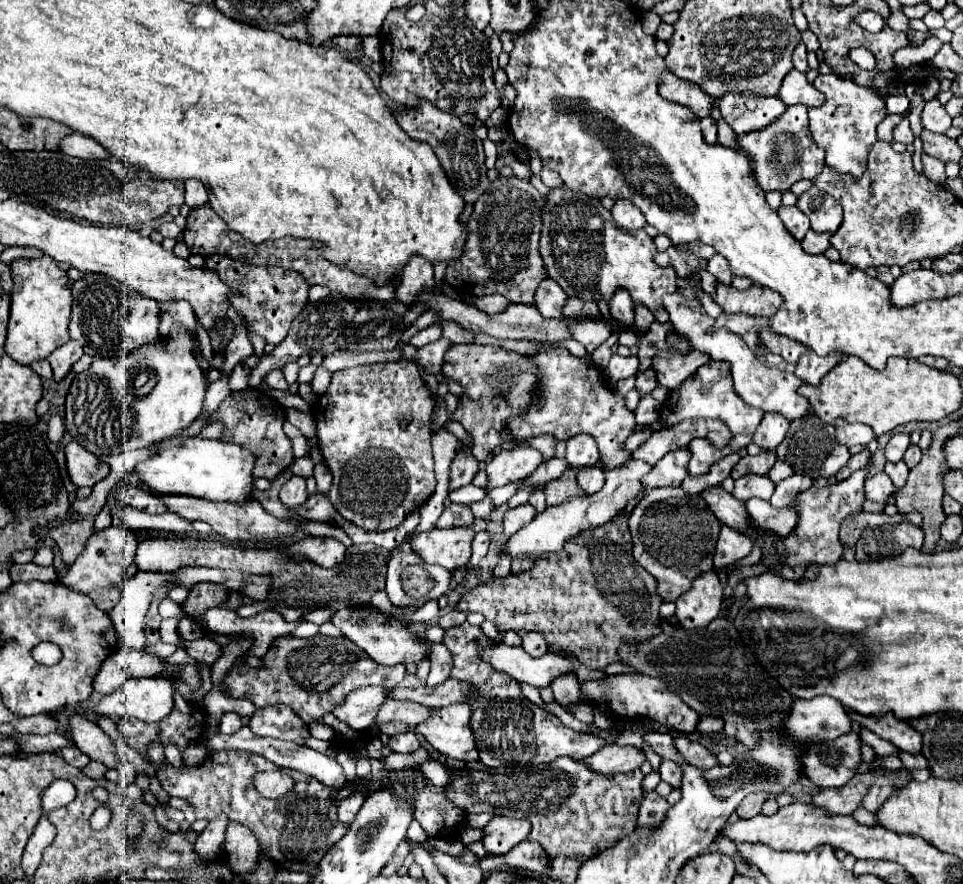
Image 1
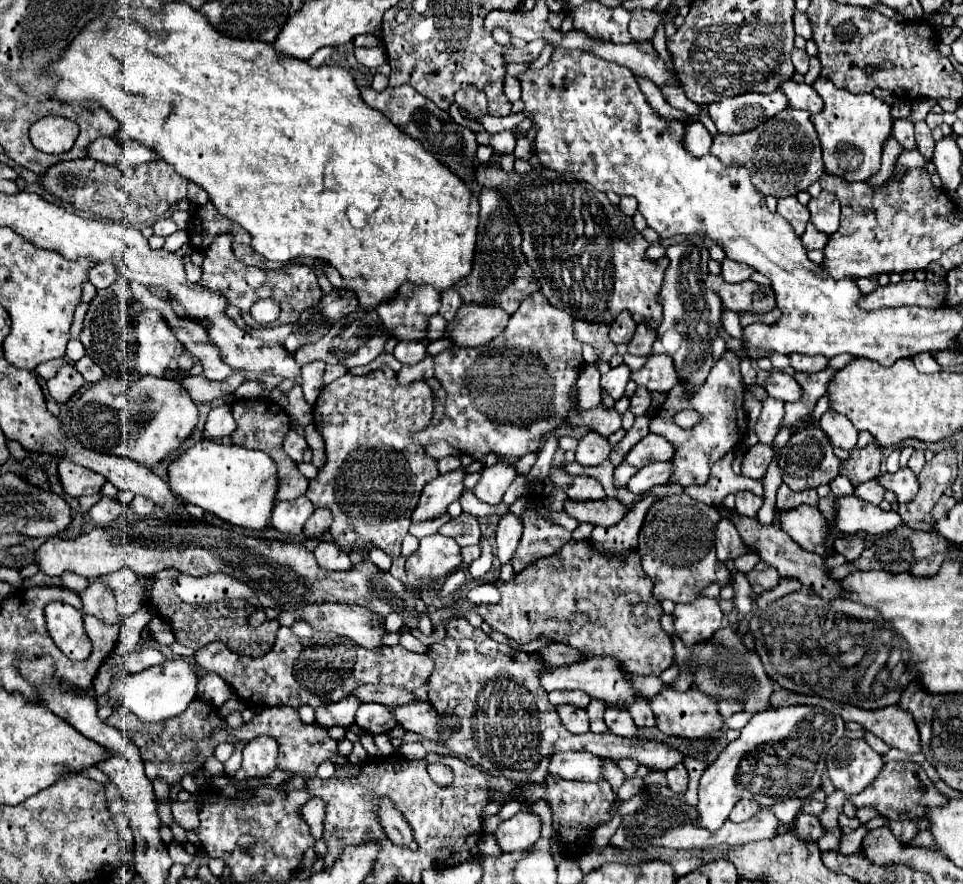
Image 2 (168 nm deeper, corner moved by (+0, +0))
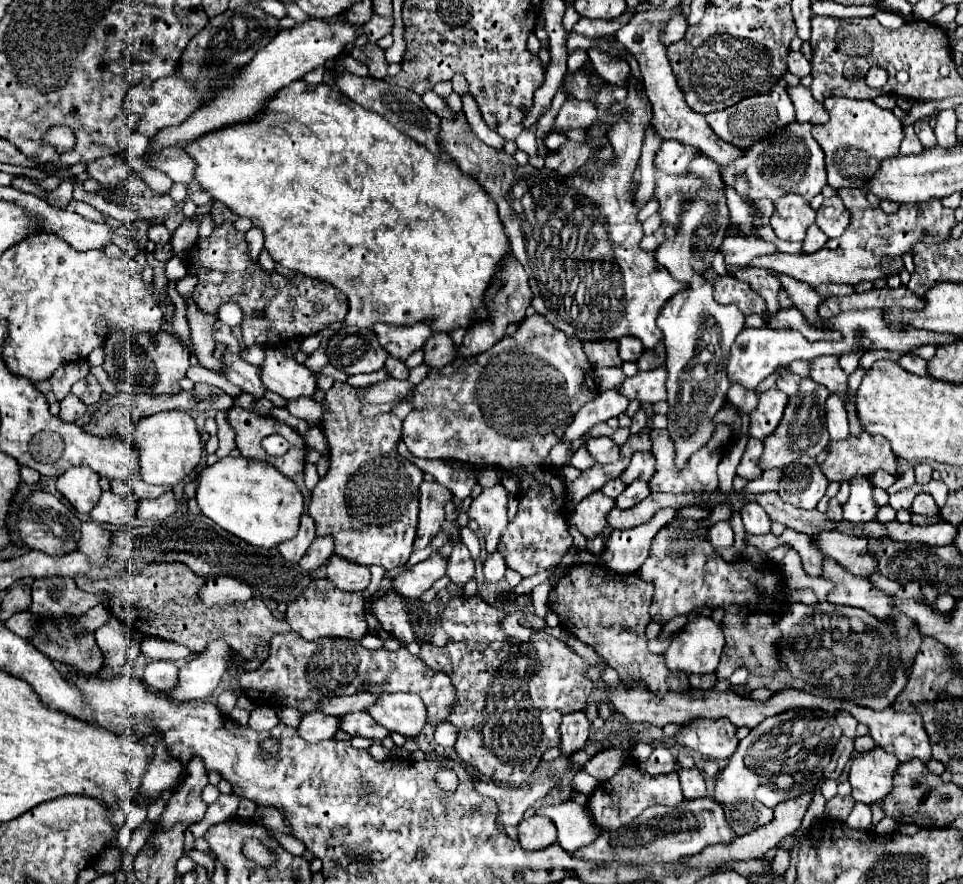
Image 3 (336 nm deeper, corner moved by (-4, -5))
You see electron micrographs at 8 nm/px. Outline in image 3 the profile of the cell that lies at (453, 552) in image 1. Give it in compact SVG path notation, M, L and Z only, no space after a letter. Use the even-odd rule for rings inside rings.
M434 552L428 560L418 562L392 580L392 590L404 598L420 598L436 580L446 574L446 558Z

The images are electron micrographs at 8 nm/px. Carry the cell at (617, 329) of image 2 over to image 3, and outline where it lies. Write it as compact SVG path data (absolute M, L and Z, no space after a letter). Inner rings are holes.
M624 336L624 338L626 340L618 342L620 344L620 358L624 362L636 362L642 356L644 346L642 346L642 342L638 338L632 338L632 336Z

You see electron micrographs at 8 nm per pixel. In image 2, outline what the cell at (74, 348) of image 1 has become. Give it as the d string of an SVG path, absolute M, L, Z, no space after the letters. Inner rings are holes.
M66 361L62 365L62 369L58 371L58 375L54 375L54 379L48 381L48 391L58 403L66 403L82 387L82 383L84 383L84 379L76 371L74 363Z

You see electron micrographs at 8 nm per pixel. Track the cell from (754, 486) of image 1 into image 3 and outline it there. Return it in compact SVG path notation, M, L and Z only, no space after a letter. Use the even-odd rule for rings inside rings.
M748 504L742 510L742 520L744 520L748 534L768 534L770 526L772 526L770 518L766 516L766 512L760 504Z

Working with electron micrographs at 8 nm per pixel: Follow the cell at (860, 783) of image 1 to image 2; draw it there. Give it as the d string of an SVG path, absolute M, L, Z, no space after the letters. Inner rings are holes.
M890 761L882 767L882 771L878 773L878 777L874 779L874 783L870 783L870 787L866 787L862 793L858 795L850 795L848 801L854 807L876 807L880 811L882 817L890 819L890 821L916 821L920 815L924 815L926 807L934 807L934 805L942 805L946 799L944 795L940 795L932 781L928 779L928 775L924 777L924 769L918 763L912 761Z

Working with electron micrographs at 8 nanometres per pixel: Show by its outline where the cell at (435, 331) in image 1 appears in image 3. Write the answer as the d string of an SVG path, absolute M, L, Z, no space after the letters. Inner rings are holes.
M388 356L384 368L386 368L388 376L392 376L392 378L396 378L396 380L406 380L406 378L408 378L408 368L404 366L402 360L396 360L396 358Z

